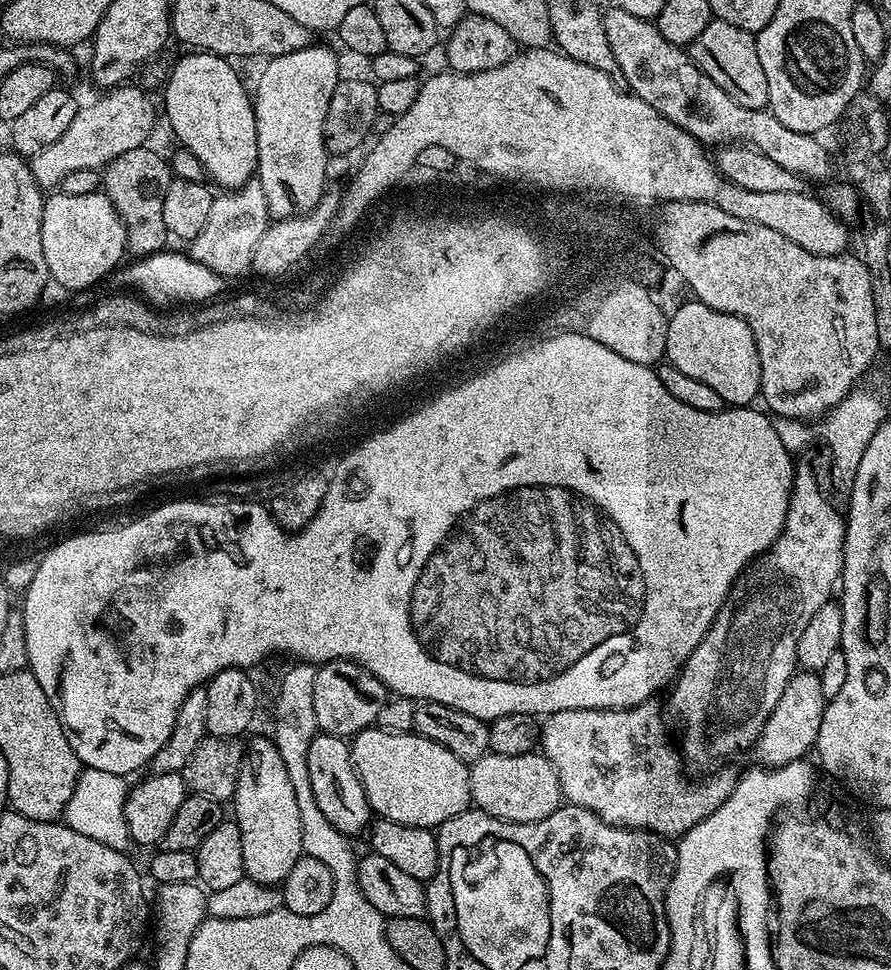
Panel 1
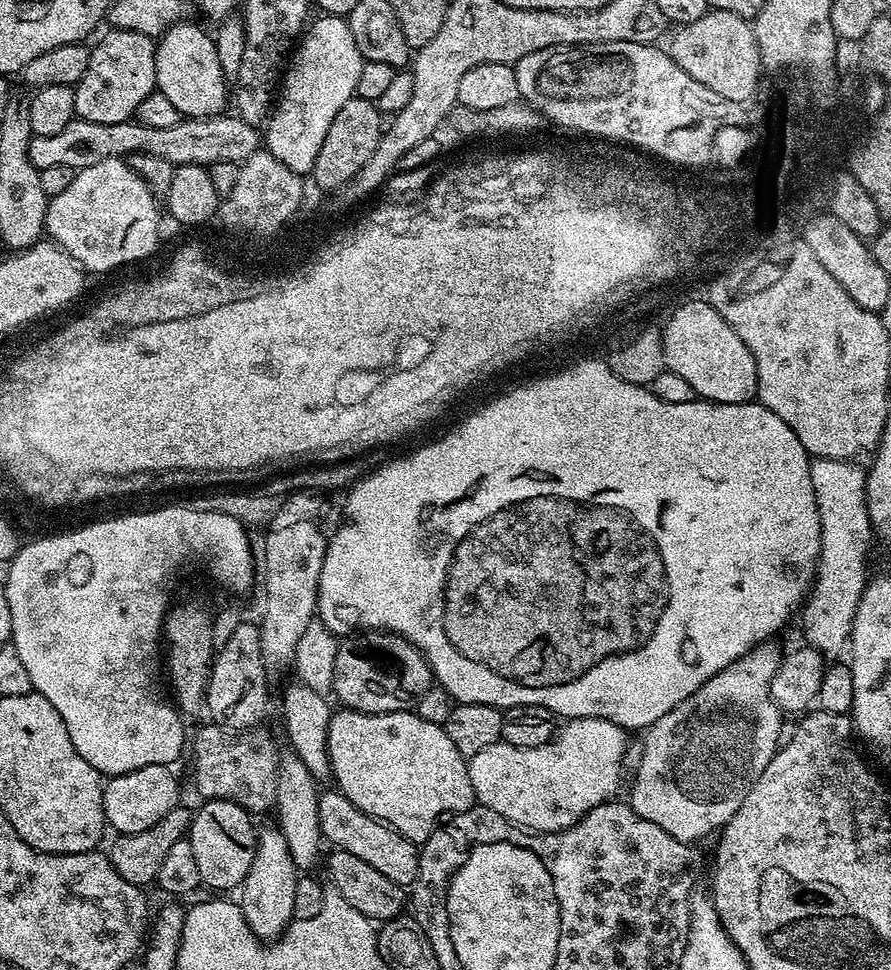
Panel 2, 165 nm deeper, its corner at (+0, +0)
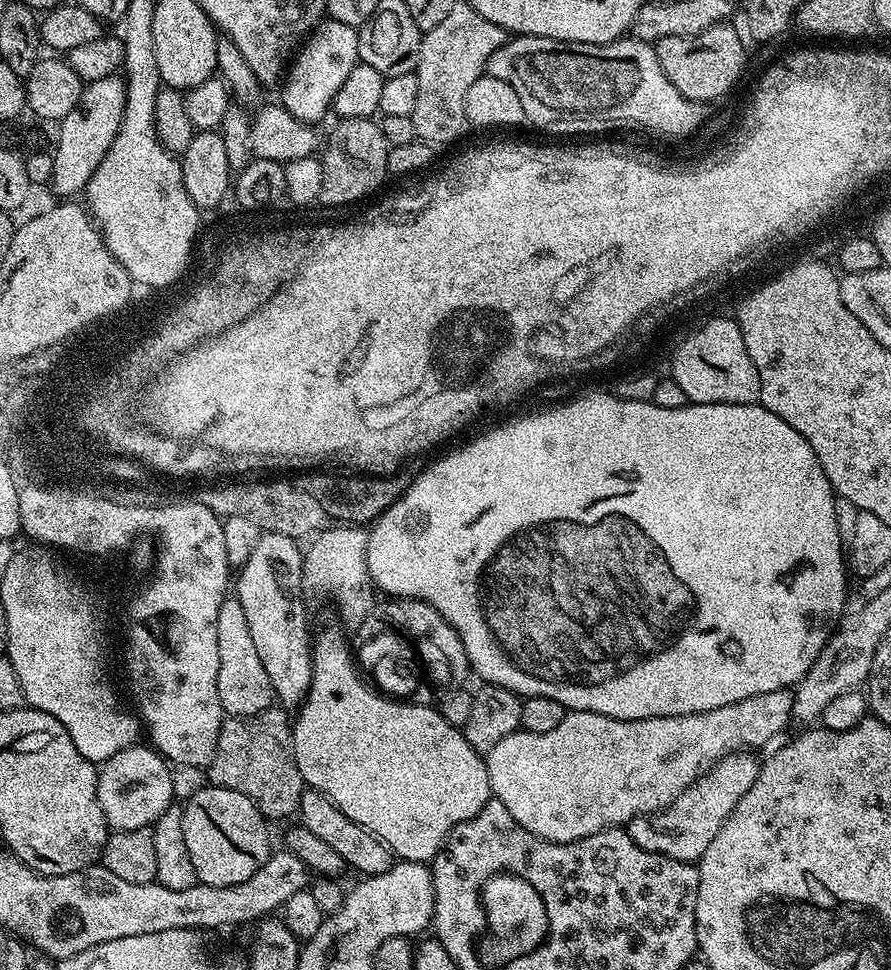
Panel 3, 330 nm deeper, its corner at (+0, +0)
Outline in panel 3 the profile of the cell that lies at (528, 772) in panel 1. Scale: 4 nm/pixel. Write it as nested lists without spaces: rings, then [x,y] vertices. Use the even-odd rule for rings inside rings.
[[[782,688],[770,690],[768,694],[754,694],[754,698],[742,698],[742,702],[734,702],[730,706],[718,706],[718,710],[706,710],[698,714],[682,714],[681,716],[619,720],[610,718],[606,714],[568,710],[565,711],[562,722],[558,722],[558,726],[554,726],[554,730],[546,730],[546,734],[517,730],[514,734],[502,738],[502,742],[498,742],[498,746],[494,746],[494,750],[486,753],[492,796],[498,802],[502,802],[502,806],[506,806],[506,810],[510,810],[514,822],[521,824],[530,835],[539,836],[541,840],[550,840],[553,844],[574,842],[586,838],[590,834],[598,834],[607,828],[626,826],[636,816],[646,816],[653,812],[659,812],[661,808],[668,808],[699,778],[701,772],[711,768],[713,764],[717,764],[724,756],[731,756],[733,752],[756,750],[752,748],[760,748],[763,744],[770,743],[787,724],[790,724],[791,720],[792,692]]]

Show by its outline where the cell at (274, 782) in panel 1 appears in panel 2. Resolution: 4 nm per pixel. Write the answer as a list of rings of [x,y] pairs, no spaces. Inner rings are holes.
[[[272,826],[256,837],[254,862],[250,862],[250,874],[241,882],[238,889],[238,903],[246,922],[259,940],[271,942],[281,936],[294,919],[294,886],[298,870],[294,858],[290,856],[290,846],[280,832]]]

